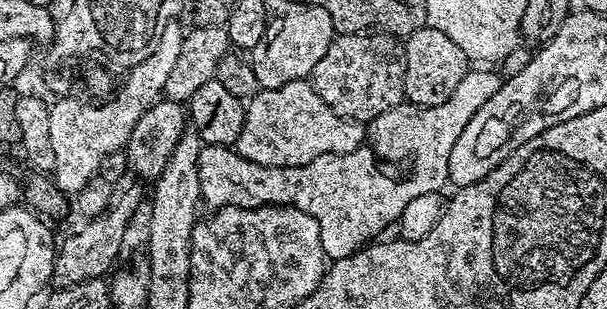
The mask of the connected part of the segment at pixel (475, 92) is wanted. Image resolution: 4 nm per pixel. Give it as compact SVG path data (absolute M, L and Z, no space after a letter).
M467 70L464 81L456 85L456 93L444 101L444 105L417 107L415 103L404 101L388 113L372 120L368 131L368 145L356 148L352 153L343 155L325 155L308 161L308 165L299 167L265 167L248 161L238 154L233 146L205 144L199 154L199 189L201 198L210 202L215 209L223 207L264 207L267 205L285 205L308 213L320 225L320 241L327 260L333 261L354 255L371 241L377 240L385 227L393 228L398 218L404 213L404 205L420 193L441 192L450 178L448 157L452 147L472 115L503 83L497 70Z

